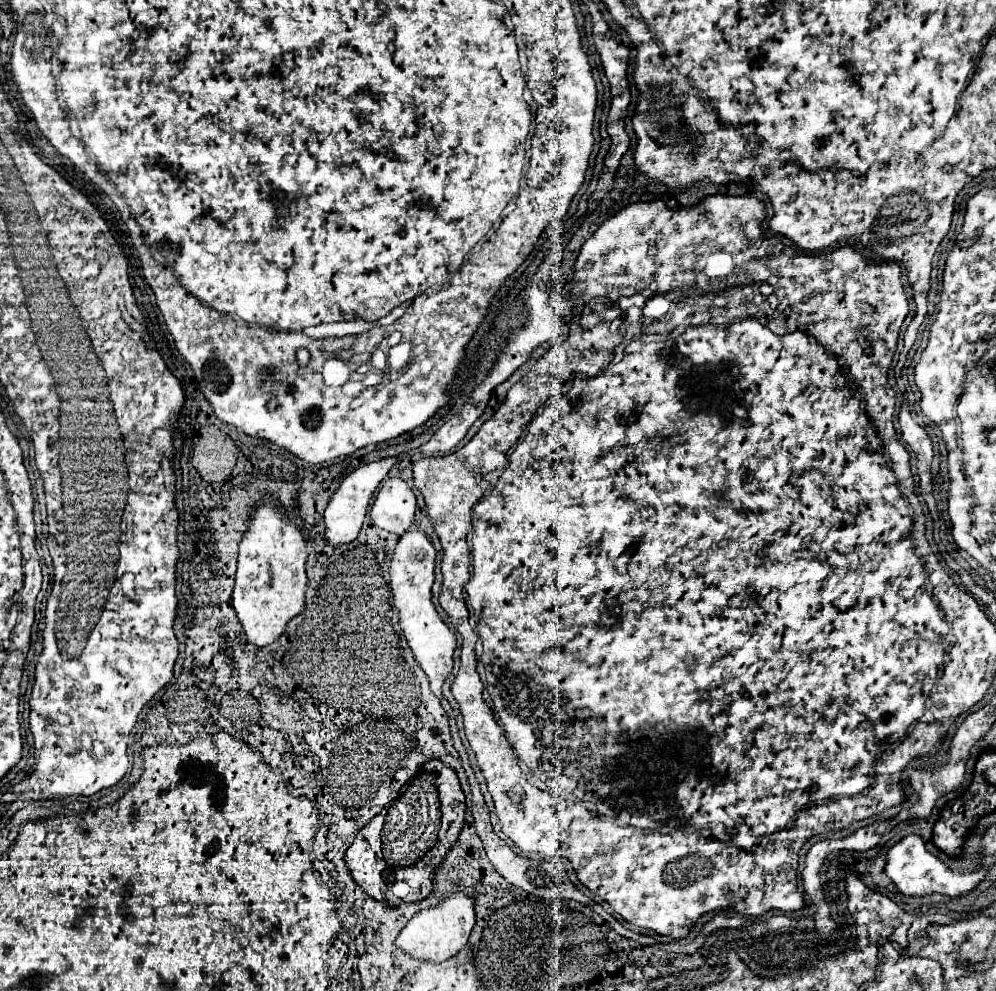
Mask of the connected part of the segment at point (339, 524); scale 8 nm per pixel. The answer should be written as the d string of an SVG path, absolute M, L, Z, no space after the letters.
M397 457L375 460L375 462L369 462L369 464L363 464L363 466L355 468L351 474L347 474L343 478L343 482L339 484L337 492L333 494L333 498L331 498L331 502L325 510L325 526L327 526L325 538L329 540L331 546L341 546L341 544L347 544L347 542L357 538L357 534L361 530L361 524L363 524L363 518L367 514L367 508L369 508L369 498L373 496L375 488L381 484L381 480L387 476L387 472L398 461Z

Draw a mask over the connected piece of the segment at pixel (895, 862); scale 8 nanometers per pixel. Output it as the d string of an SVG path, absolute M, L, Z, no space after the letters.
M907 834L893 848L889 848L885 874L893 880L897 890L905 896L925 896L931 892L941 892L945 896L961 896L965 892L969 892L979 882L977 870L963 874L963 872L949 868L943 860L939 860L935 854L931 854L925 848L925 842L917 834Z

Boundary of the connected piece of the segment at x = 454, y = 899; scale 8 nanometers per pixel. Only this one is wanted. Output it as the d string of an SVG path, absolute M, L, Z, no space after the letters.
M461 886L451 888L451 892L445 894L445 898L425 910L419 910L401 930L397 936L397 946L419 960L431 960L431 962L443 962L457 954L469 940L471 928L475 926L475 896Z

